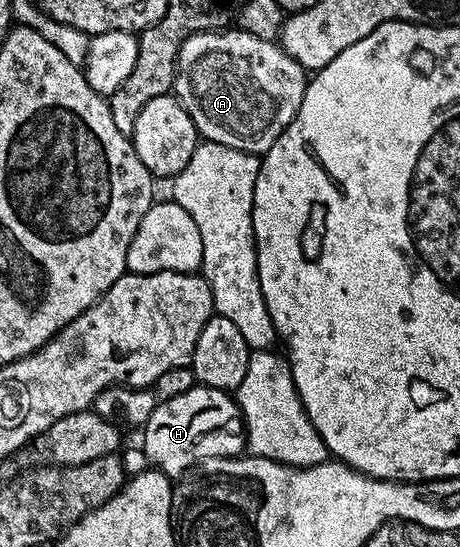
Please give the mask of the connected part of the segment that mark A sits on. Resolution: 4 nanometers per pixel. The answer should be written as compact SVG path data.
M239 30L196 32L186 42L176 59L176 77L172 83L176 101L190 114L197 133L204 140L230 146L234 150L263 154L290 126L298 106L302 106L302 94L306 90L309 73L286 54L276 40L254 38L254 34Z

